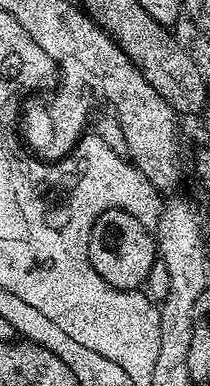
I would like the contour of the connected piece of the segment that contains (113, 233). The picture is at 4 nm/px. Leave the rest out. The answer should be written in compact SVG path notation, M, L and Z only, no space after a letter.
M103 212L97 216L95 224L91 228L89 259L95 272L99 272L99 276L103 276L103 280L107 284L118 288L144 287L148 280L148 273L151 272L153 264L158 261L154 235L143 224L139 224L139 220L135 220L135 216L131 216L127 212Z

